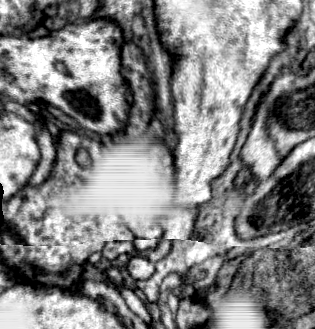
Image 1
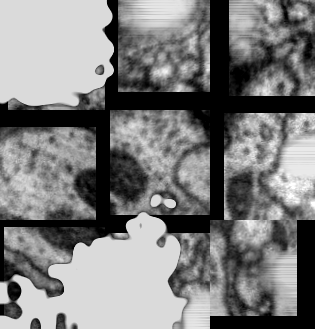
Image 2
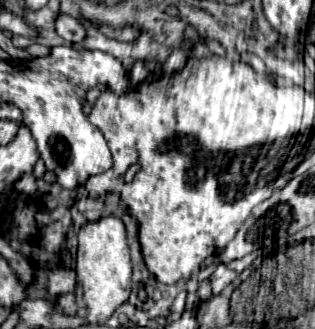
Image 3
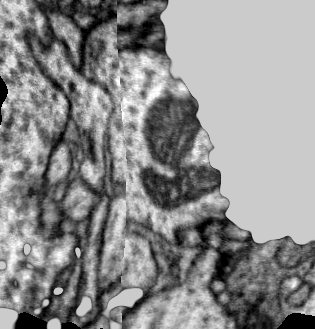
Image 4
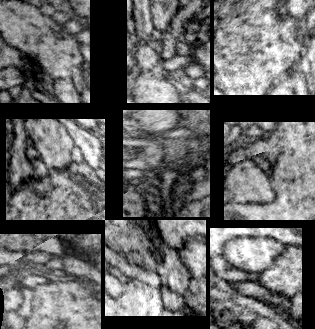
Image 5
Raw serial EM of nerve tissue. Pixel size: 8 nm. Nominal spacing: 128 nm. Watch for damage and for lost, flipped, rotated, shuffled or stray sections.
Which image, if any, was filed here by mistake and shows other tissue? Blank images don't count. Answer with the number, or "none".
5

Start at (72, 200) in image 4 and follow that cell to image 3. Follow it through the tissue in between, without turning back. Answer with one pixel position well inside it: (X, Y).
(1, 287)

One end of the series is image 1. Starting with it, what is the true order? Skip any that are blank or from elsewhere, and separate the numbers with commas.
1, 3, 2, 4

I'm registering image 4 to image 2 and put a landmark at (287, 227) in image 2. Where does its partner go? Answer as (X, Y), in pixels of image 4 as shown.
(20, 184)

